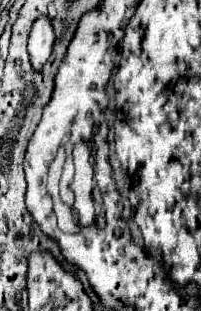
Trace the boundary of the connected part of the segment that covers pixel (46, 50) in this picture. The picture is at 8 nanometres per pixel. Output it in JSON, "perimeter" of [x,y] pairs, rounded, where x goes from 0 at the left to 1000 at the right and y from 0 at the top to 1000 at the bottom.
{"perimeter":[[[199,51],[149,96],[139,116],[139,174],[149,174],[149,206],[169,225],[209,225],[219,199],[249,186],[269,141],[269,96],[259,77],[229,51]]]}

